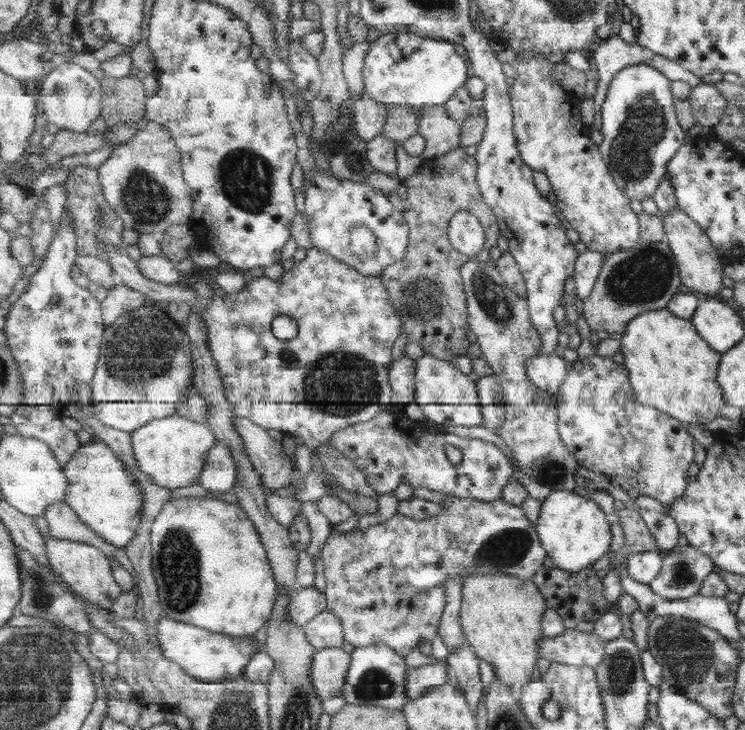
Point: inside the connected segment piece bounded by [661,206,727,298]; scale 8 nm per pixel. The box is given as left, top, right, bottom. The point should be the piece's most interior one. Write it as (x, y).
(700, 268)

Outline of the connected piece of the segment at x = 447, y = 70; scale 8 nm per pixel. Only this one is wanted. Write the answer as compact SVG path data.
M393 33L381 35L371 42L371 48L365 58L363 69L364 90L368 98L384 102L387 105L430 109L433 105L445 105L467 84L469 79L469 57L457 52L456 45L450 41L417 36L415 33Z

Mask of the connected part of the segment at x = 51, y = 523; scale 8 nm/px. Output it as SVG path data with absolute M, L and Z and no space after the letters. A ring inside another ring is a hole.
M51 504L44 516L49 528L49 535L55 539L67 539L95 545L103 549L108 556L114 554L123 547L115 546L107 542L99 534L95 533L81 517L77 516L69 504Z

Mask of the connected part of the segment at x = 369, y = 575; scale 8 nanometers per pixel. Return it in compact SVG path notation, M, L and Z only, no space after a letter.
M449 495L449 500L442 504L441 514L433 520L413 520L398 513L384 524L364 531L359 528L349 534L339 534L333 529L321 556L326 578L327 611L341 617L347 643L359 648L389 646L404 657L419 648L423 640L434 640L446 610L446 582L449 579L459 574L467 579L478 572L505 572L509 576L533 580L536 572L544 567L547 555L536 526L519 506L503 500L483 502Z

